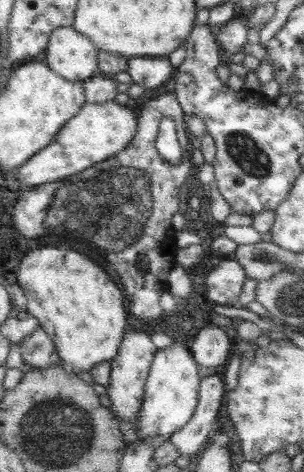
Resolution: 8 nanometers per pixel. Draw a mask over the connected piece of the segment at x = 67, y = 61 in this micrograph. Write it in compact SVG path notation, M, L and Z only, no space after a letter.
M73 26L52 32L45 58L52 70L71 81L85 81L100 73L99 47Z

